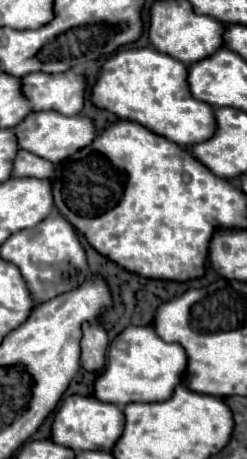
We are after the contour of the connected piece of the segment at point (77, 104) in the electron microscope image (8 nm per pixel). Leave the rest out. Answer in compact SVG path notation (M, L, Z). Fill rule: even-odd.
M30 73L22 77L22 93L32 103L32 111L58 111L78 115L84 107L84 77L68 73Z

